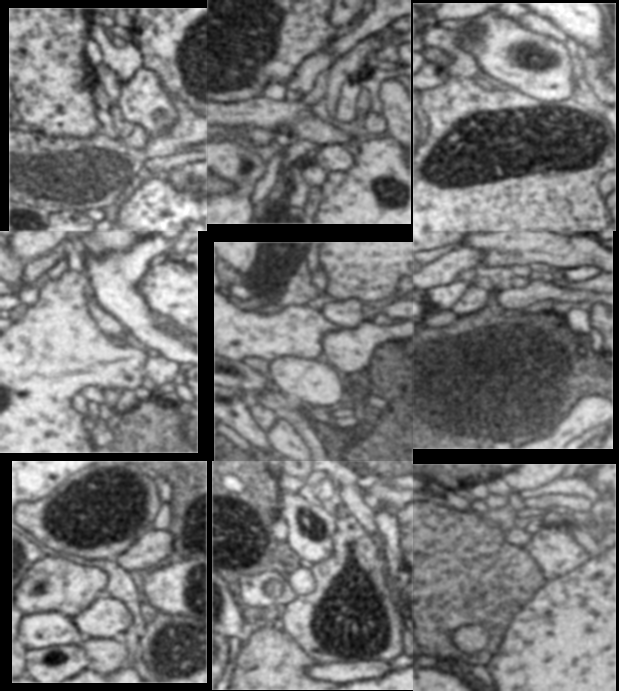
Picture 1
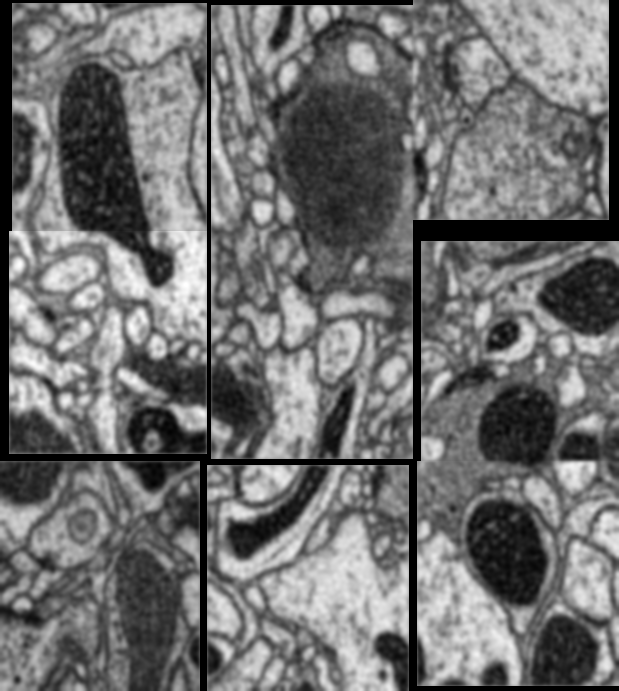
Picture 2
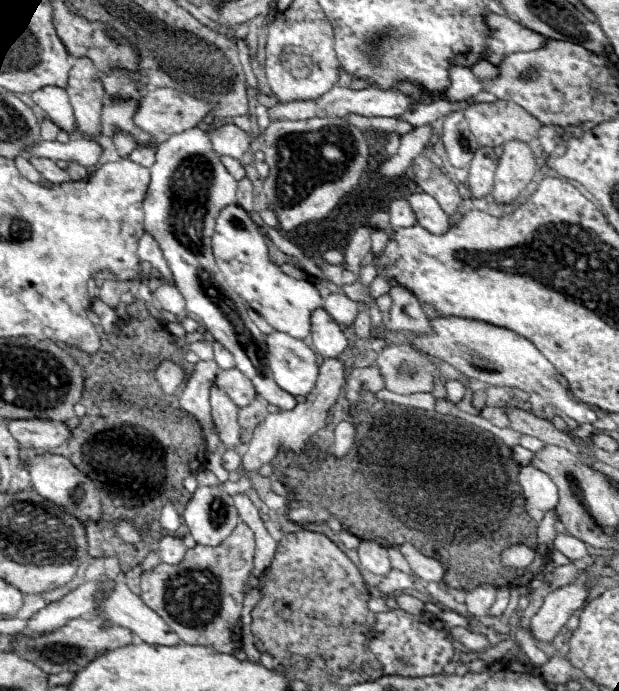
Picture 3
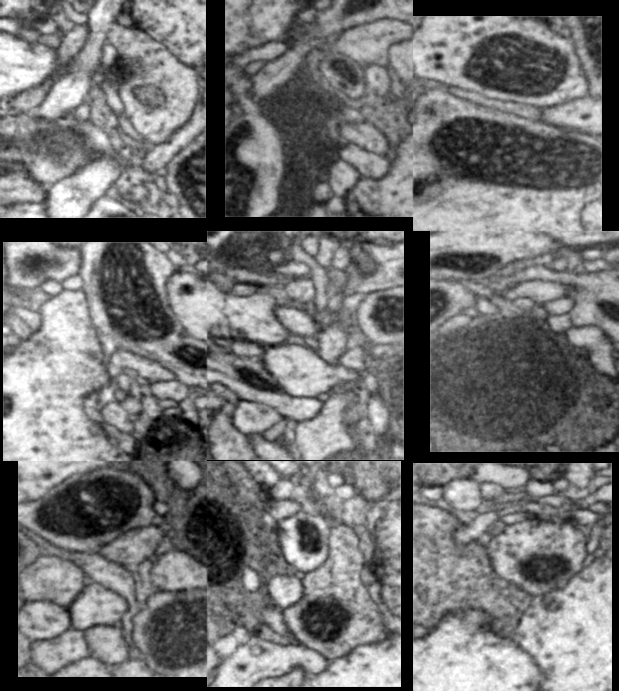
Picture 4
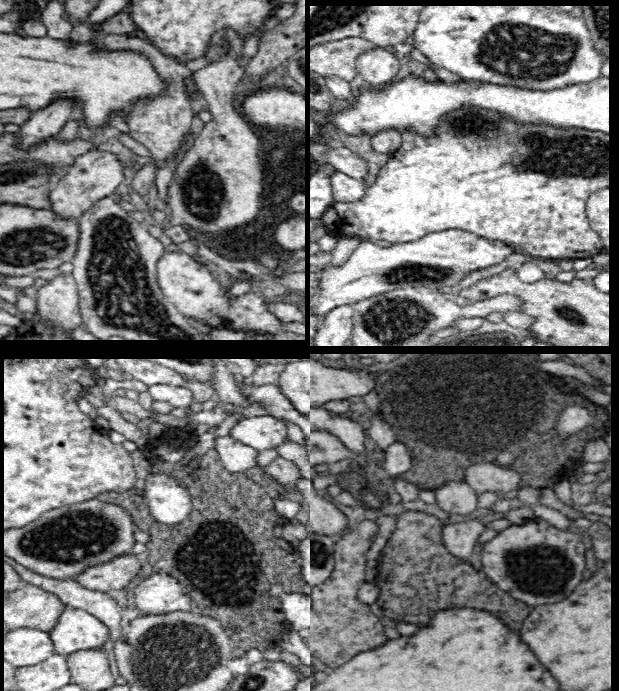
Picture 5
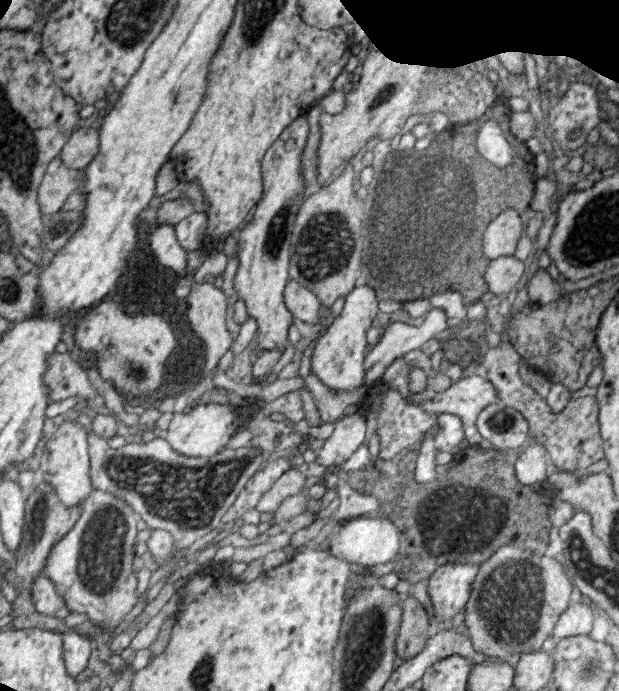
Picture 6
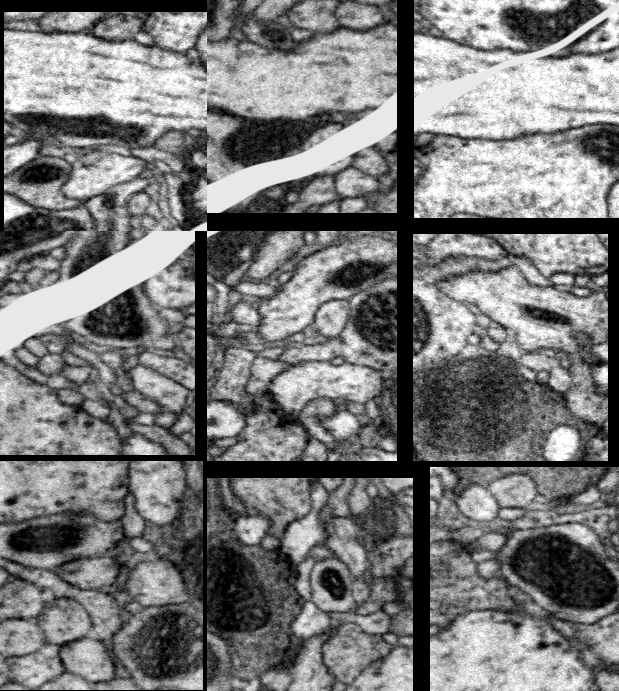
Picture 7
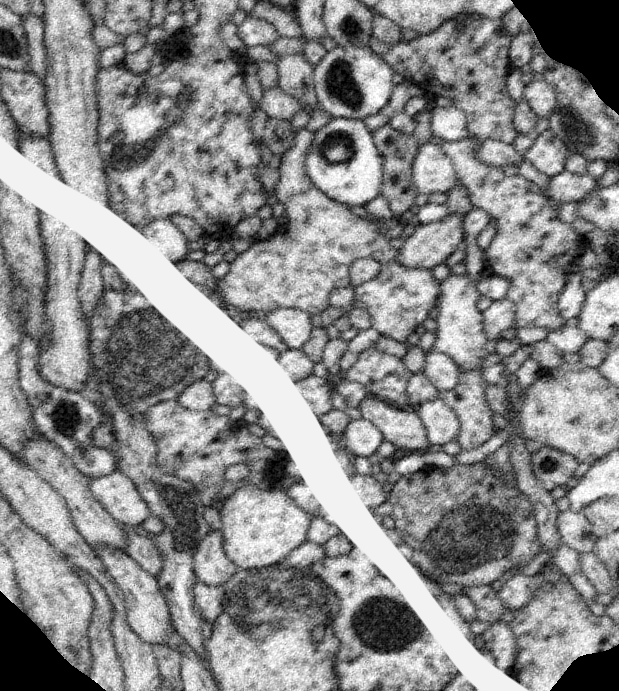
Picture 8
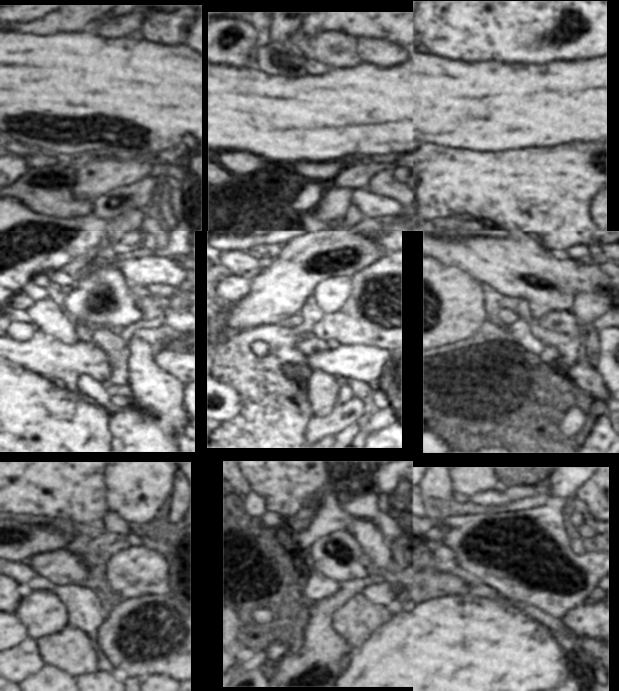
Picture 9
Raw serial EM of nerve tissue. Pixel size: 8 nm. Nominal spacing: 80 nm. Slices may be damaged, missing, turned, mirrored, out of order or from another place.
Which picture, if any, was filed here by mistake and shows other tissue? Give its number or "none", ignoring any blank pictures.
8

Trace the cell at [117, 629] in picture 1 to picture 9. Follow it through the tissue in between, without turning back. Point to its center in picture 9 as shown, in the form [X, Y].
[42, 613]

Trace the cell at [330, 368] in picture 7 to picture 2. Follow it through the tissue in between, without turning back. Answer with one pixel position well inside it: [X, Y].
[339, 345]

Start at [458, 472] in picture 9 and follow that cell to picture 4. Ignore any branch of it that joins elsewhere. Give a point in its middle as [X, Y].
[486, 472]

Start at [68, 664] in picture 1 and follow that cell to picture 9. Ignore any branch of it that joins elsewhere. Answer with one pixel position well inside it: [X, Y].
[17, 664]

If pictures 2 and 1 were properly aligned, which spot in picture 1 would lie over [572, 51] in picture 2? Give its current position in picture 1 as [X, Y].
[563, 647]

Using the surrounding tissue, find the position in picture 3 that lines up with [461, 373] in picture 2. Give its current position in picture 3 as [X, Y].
[210, 450]

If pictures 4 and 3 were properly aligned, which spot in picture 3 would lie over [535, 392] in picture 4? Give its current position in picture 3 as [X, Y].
[459, 501]

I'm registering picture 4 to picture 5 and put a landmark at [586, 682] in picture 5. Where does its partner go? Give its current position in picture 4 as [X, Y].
[587, 676]

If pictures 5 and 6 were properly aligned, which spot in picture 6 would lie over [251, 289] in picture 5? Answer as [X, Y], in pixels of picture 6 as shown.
[240, 371]

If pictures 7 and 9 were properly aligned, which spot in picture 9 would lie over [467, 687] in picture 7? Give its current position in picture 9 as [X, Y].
[432, 675]

